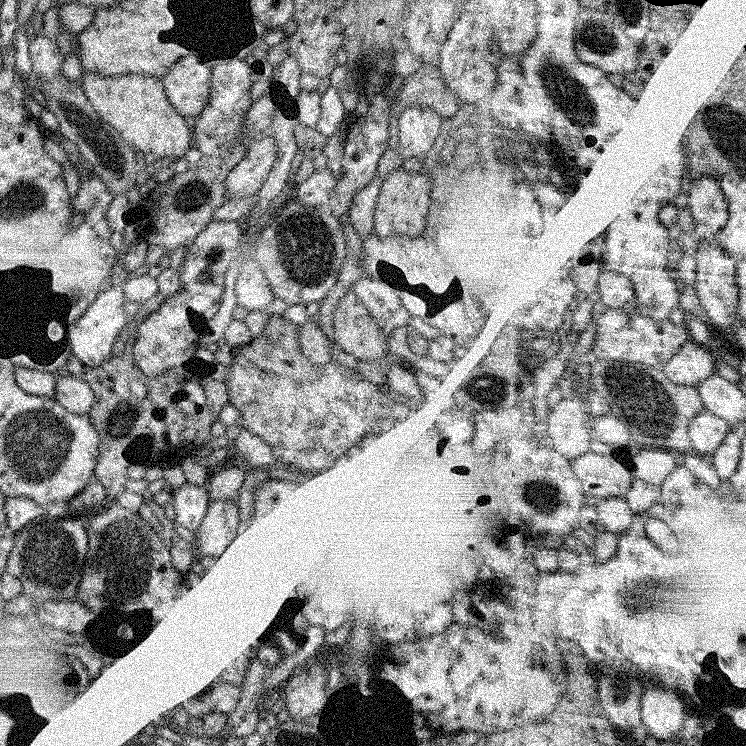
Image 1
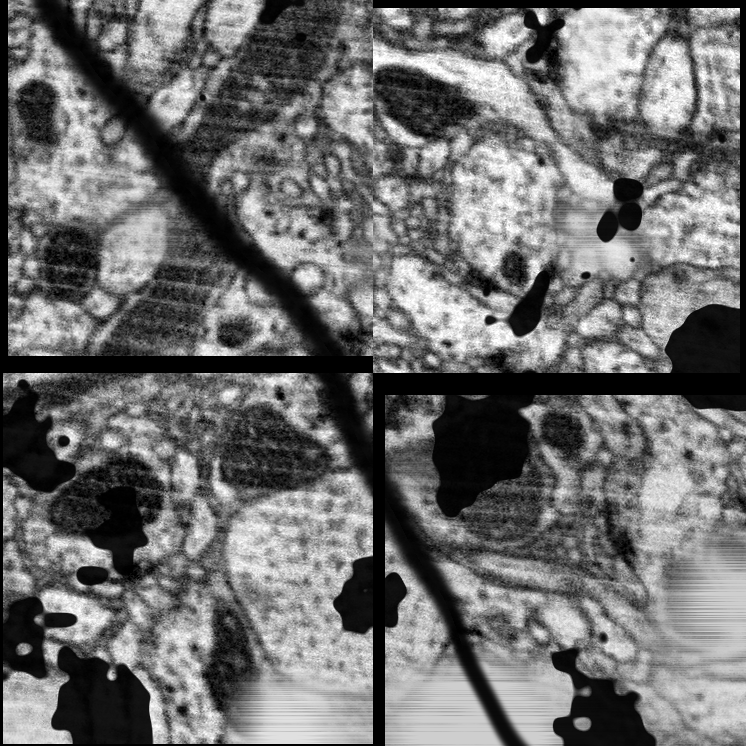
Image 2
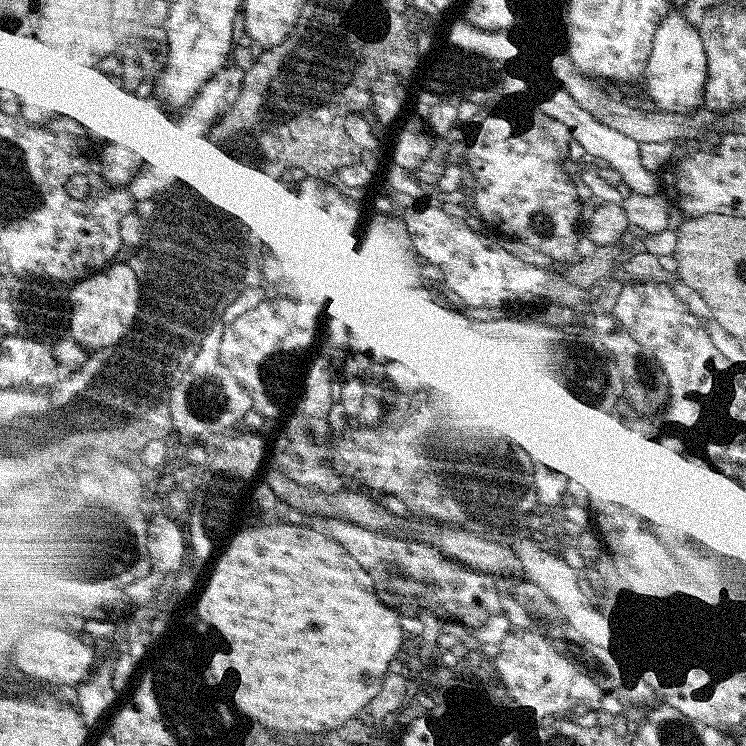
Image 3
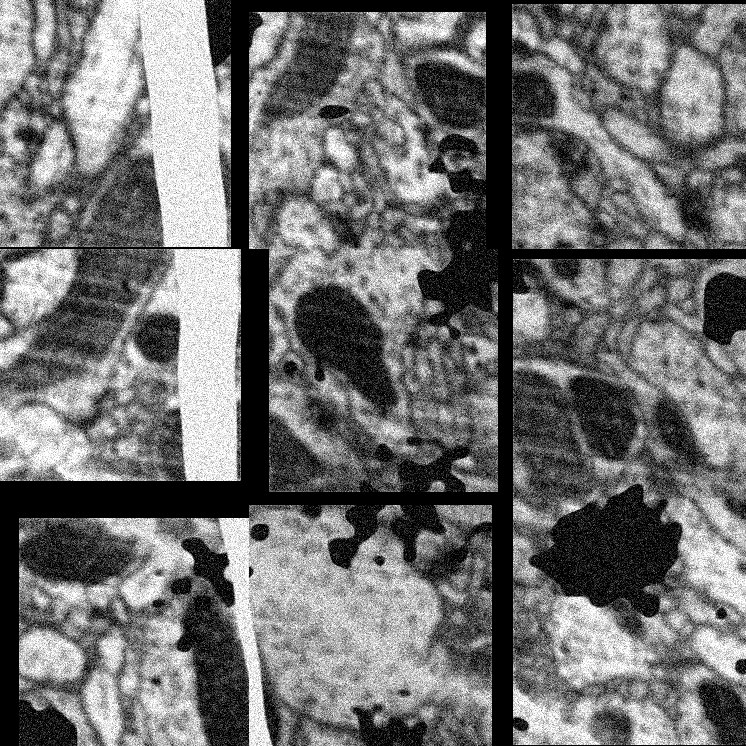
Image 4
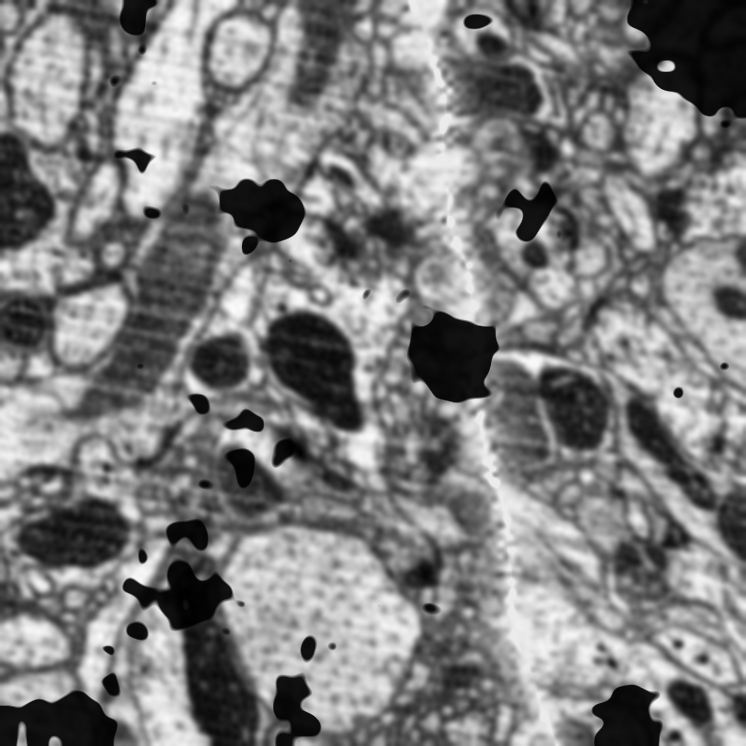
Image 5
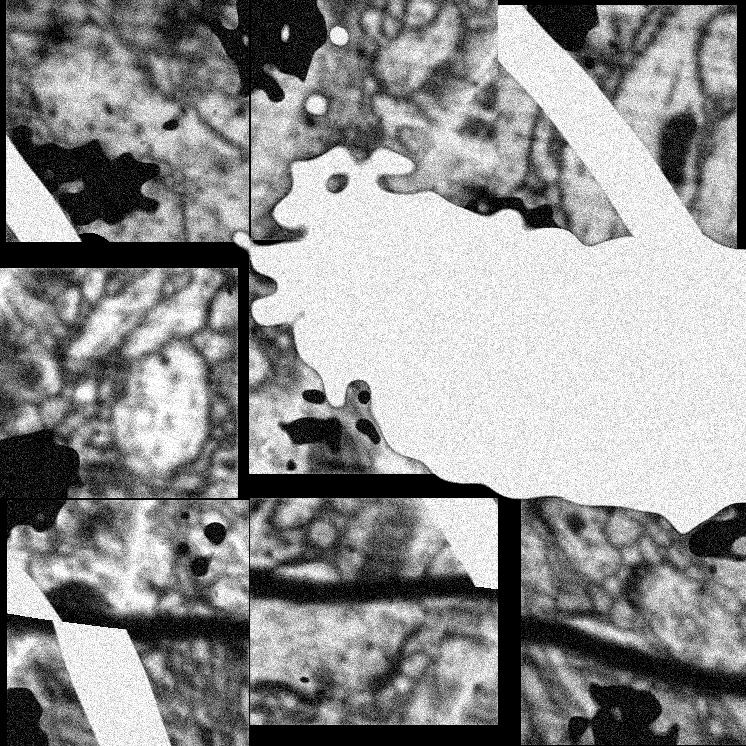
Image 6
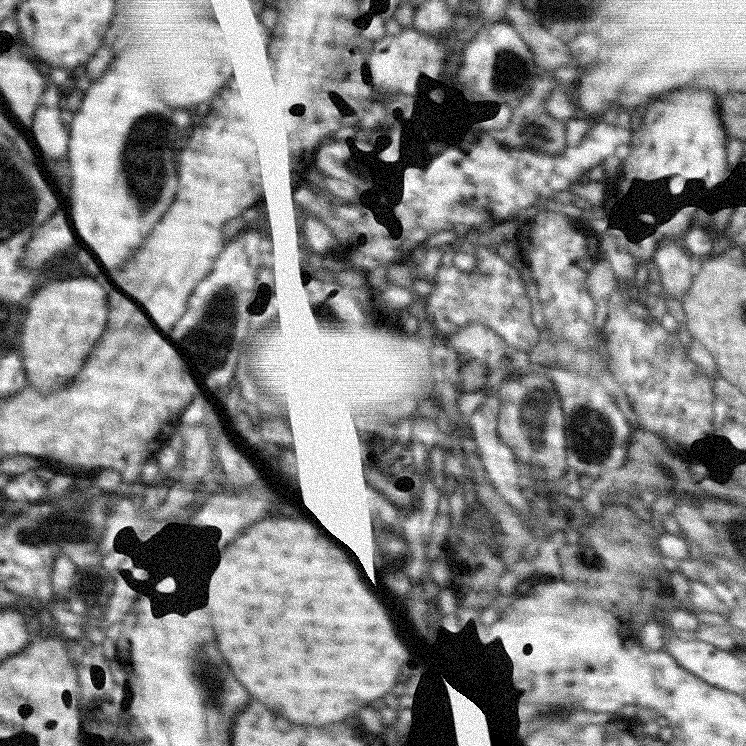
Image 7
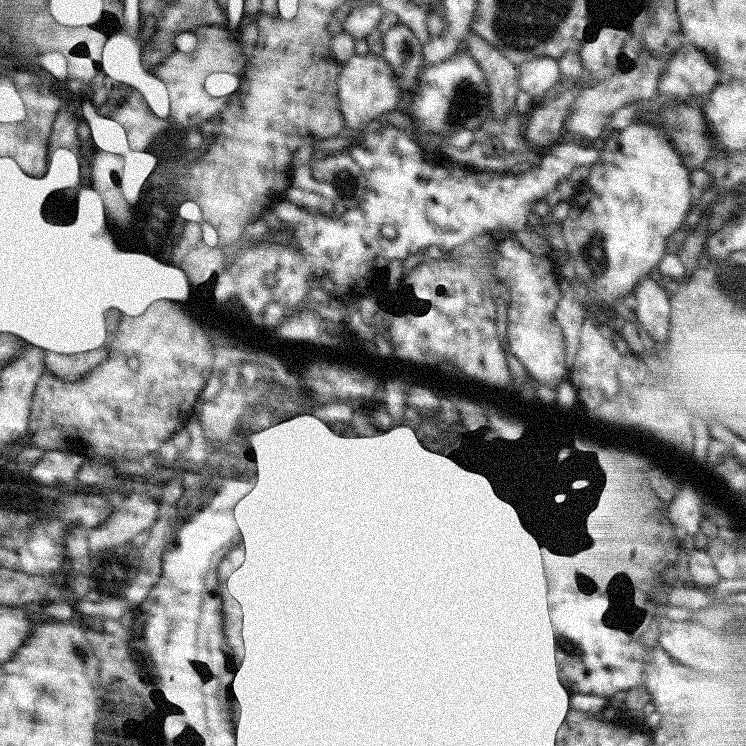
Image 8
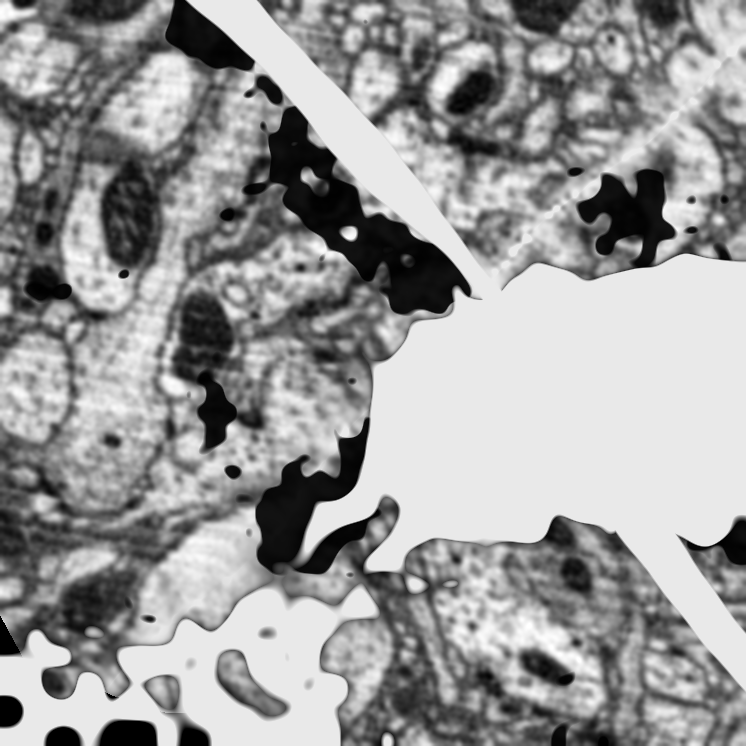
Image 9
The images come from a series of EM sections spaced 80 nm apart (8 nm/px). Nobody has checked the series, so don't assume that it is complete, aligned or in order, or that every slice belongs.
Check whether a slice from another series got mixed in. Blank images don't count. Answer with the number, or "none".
1

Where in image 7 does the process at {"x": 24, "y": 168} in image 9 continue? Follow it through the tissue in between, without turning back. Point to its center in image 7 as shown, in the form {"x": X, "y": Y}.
{"x": 51, "y": 138}

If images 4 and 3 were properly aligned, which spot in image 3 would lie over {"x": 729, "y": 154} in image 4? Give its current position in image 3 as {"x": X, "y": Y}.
{"x": 710, "y": 132}

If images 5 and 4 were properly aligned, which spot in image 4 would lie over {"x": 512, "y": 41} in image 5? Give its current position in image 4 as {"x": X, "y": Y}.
{"x": 534, "y": 48}

